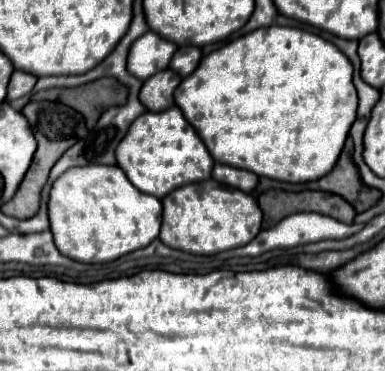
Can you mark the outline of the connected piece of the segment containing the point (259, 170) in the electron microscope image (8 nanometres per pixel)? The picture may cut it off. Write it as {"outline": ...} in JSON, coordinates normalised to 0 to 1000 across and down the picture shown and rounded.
{"outline":[[[706,67],[530,148],[509,197],[457,235],[457,283],[561,439],[644,456],[670,477],[792,493],[842,477],[868,450],[925,321],[930,256],[914,229],[914,170],[878,127],[805,84]]]}

